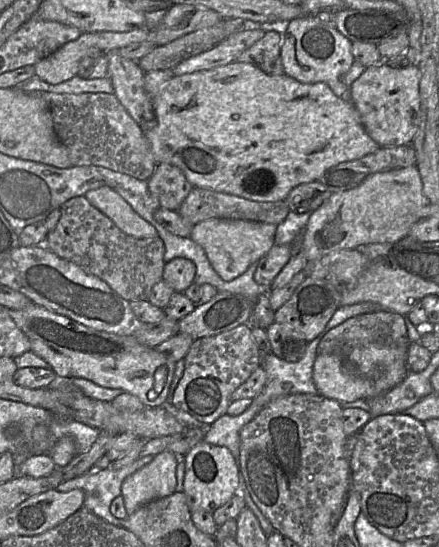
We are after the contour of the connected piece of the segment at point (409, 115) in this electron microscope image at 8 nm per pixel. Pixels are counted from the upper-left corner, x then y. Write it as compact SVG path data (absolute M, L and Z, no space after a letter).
M383 61L366 67L349 87L349 97L367 134L380 147L409 145L419 127L420 70L417 65L392 68Z

